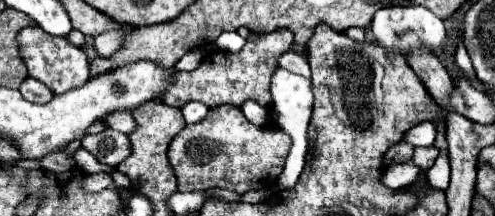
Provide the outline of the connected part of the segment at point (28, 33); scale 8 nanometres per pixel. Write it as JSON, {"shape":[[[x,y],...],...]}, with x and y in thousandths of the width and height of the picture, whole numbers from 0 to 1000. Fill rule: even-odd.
{"shape":[[[73,120],[73,130],[48,130],[36,157],[36,204],[40,204],[40,250],[57,306],[57,343],[77,380],[93,389],[109,435],[158,407],[174,380],[174,361],[182,361],[182,296],[170,231],[154,222],[133,176],[109,176]]]}

